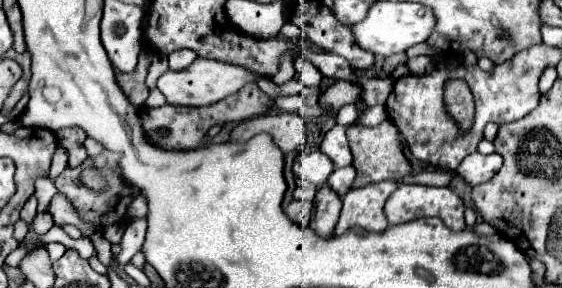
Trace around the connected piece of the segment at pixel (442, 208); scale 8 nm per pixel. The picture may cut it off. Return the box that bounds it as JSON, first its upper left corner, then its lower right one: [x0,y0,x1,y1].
[386,184,464,230]

